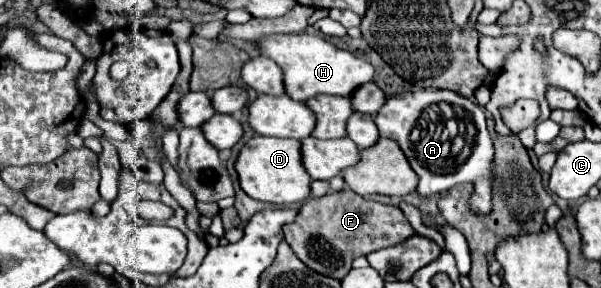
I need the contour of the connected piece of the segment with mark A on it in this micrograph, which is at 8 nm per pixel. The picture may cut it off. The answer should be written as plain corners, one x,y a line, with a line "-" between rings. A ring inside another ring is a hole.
417,89
407,91
395,97
389,97
387,103
375,115
381,137
389,137
399,143
401,151
407,155
413,171
419,175
417,193
433,195
445,193
457,183
471,181
474,193
470,205
479,215
490,213
492,199
493,147
491,137
485,125
485,111
467,97
447,91
447,89
-
449,121
457,123
457,135
449,129

